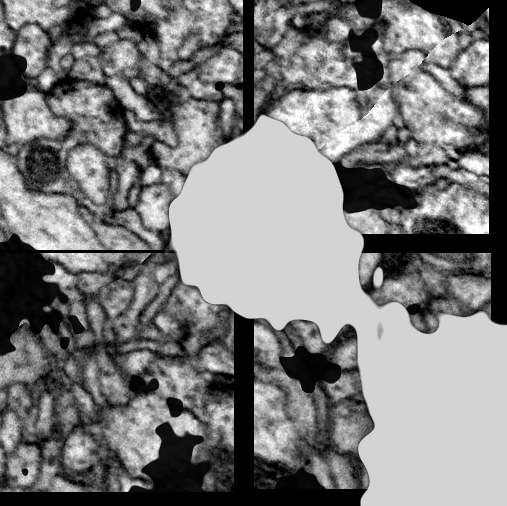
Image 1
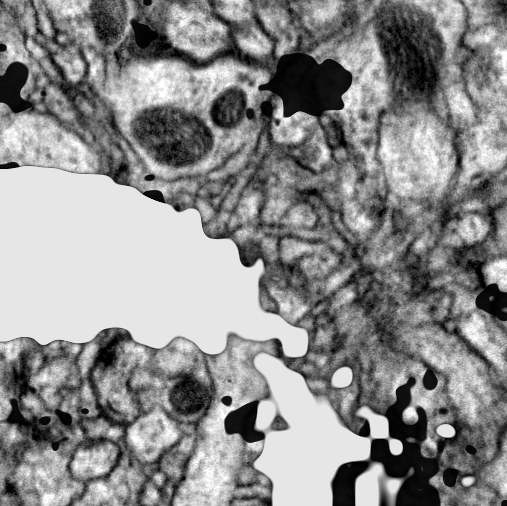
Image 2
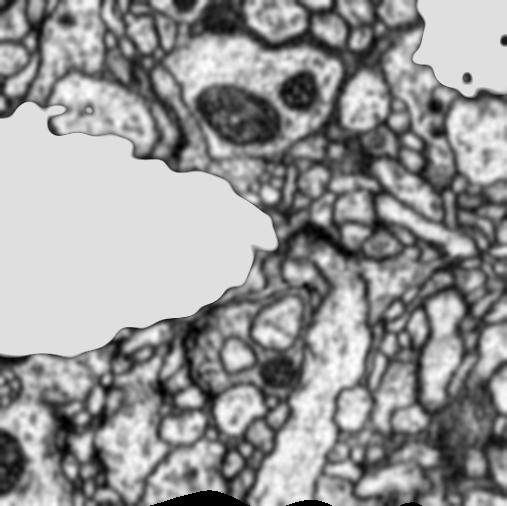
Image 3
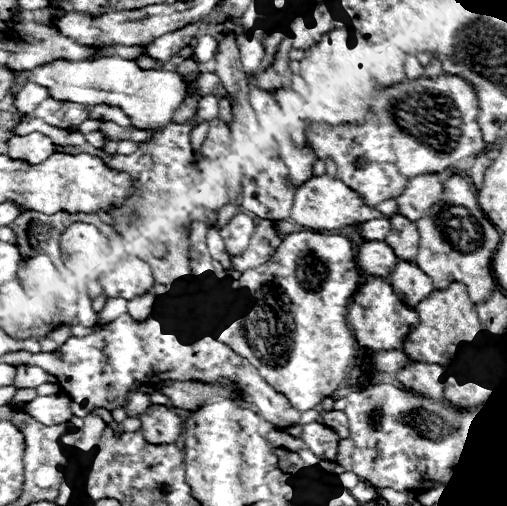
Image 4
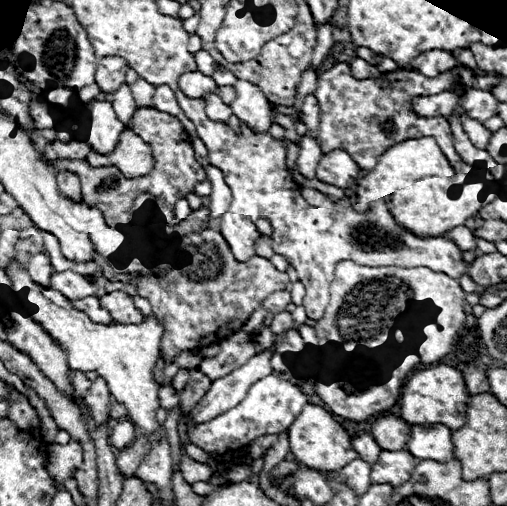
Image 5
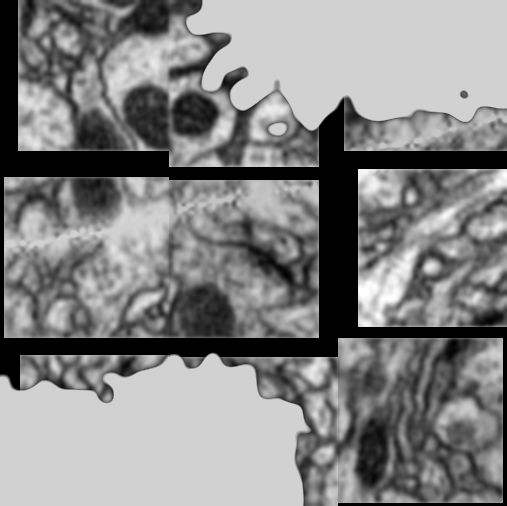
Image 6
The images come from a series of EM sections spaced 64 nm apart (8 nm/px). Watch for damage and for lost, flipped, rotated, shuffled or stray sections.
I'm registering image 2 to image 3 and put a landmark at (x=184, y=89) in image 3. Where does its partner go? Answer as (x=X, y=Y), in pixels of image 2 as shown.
(x=114, y=114)

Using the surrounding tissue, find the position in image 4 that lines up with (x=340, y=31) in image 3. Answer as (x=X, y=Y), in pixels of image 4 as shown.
(x=382, y=252)

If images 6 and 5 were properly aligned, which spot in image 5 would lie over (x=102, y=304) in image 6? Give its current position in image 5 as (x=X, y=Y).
(x=239, y=160)

